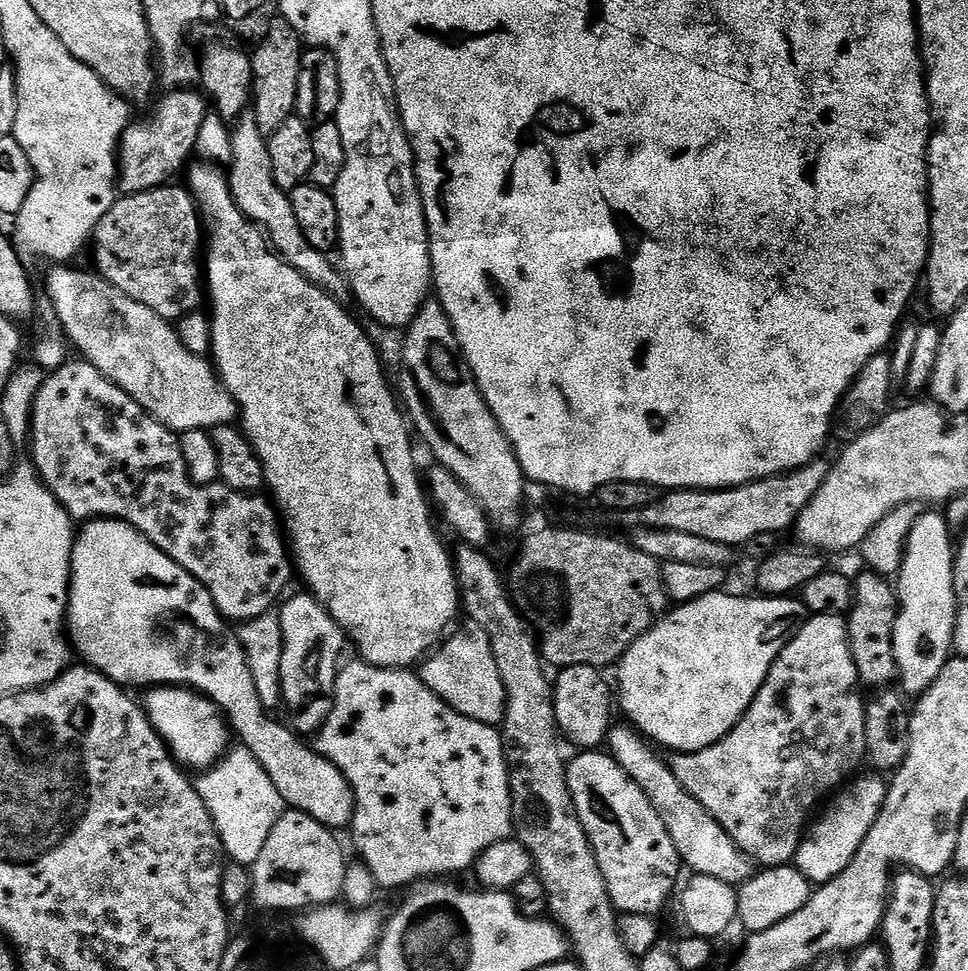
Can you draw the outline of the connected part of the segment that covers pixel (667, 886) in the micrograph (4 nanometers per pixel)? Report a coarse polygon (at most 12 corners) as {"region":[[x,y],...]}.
{"region":[[610,754],[568,785],[617,913],[656,916],[682,873],[650,798]]}

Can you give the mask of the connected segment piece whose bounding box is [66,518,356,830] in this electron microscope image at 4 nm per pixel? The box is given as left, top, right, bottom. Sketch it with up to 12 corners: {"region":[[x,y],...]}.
{"region":[[125,520],[75,533],[66,635],[125,689],[226,714],[289,809],[350,782],[259,701],[203,584]]}

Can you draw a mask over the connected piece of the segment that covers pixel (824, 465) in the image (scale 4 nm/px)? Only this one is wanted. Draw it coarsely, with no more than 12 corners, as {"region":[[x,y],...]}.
{"region":[[811,460],[740,488],[672,490],[627,513],[644,530],[733,546],[783,534],[822,490]]}

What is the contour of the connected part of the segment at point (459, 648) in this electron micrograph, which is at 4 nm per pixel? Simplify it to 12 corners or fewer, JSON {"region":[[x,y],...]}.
{"region":[[486,630],[453,631],[419,665],[458,714],[503,725]]}

